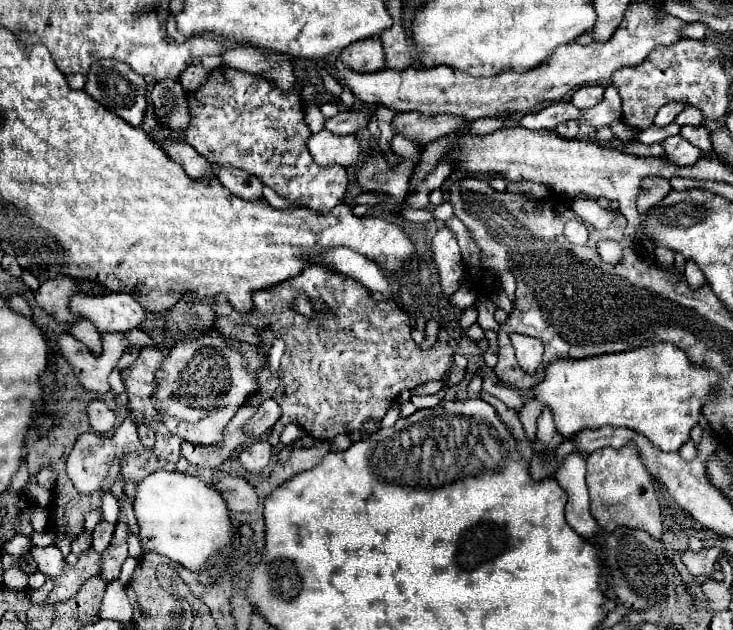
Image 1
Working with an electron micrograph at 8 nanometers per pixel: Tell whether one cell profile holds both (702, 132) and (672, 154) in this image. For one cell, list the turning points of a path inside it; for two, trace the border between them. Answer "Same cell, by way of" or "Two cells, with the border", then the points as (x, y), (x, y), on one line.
Two cells, with the border (681, 135), (688, 142), (690, 142), (690, 144), (693, 144), (694, 146), (700, 148), (700, 150), (704, 154)

